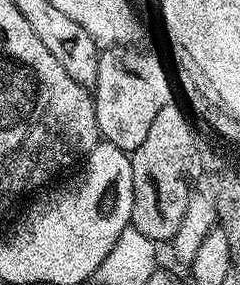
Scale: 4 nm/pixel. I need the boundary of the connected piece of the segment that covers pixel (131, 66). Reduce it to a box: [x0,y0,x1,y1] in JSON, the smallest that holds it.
[91,46,170,152]

